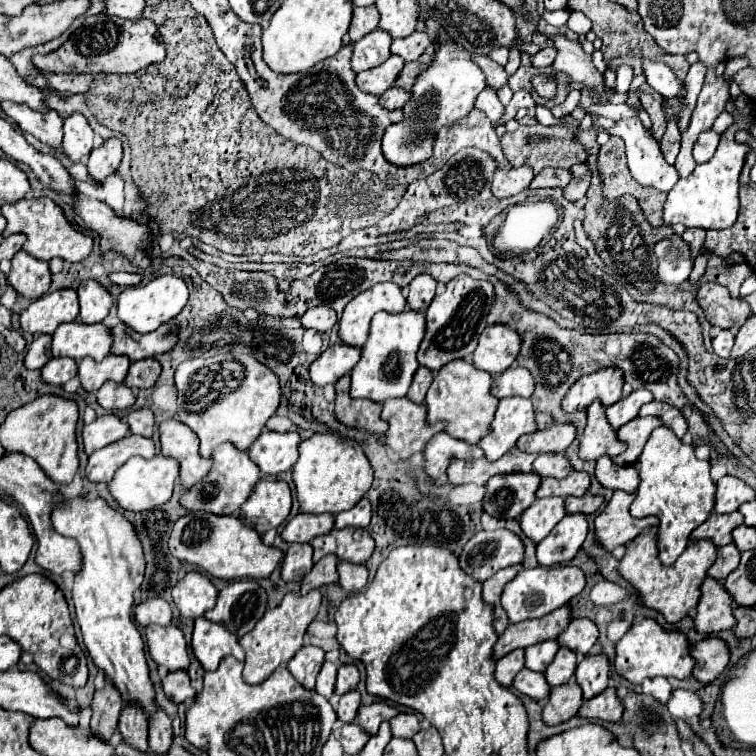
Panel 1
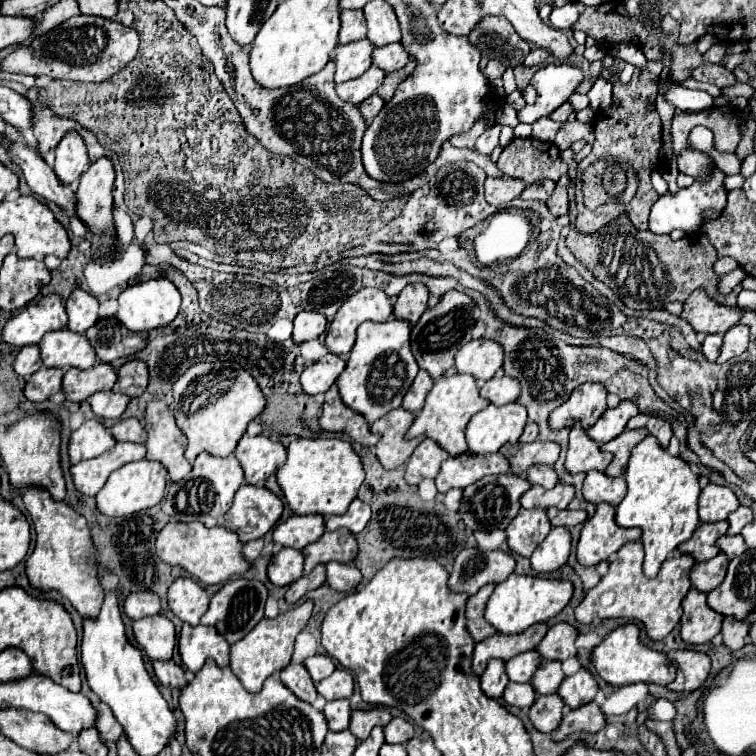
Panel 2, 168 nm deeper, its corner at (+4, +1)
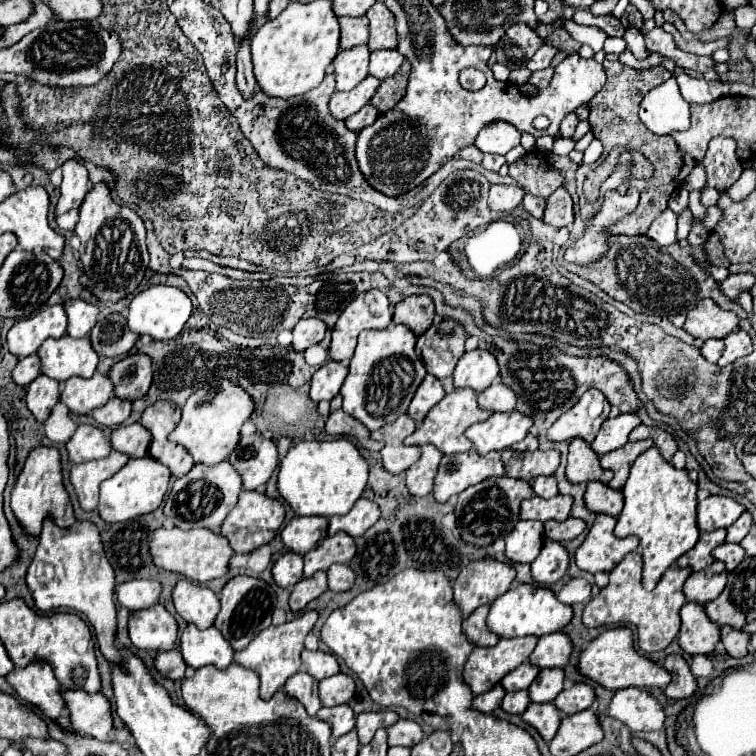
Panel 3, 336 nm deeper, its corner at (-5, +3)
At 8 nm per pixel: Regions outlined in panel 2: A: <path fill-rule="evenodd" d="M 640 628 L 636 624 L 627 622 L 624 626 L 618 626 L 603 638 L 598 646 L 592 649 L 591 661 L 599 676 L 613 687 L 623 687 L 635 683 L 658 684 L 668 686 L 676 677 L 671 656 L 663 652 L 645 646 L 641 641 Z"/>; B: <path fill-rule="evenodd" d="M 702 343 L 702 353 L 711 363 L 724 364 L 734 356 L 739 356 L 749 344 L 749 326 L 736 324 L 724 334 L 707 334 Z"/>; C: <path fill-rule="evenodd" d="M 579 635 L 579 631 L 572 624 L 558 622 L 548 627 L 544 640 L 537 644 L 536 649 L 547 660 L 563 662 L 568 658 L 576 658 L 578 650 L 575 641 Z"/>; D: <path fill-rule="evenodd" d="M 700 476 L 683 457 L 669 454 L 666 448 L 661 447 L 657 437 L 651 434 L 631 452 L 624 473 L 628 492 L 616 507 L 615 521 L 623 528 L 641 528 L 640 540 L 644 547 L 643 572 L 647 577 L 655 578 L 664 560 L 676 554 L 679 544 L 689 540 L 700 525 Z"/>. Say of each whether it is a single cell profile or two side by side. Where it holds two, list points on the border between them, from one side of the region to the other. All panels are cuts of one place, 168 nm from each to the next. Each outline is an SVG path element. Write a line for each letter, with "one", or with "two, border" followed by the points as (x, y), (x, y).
A: one
B: two, border (723, 334), (722, 346), (716, 357), (716, 362)
C: one
D: one

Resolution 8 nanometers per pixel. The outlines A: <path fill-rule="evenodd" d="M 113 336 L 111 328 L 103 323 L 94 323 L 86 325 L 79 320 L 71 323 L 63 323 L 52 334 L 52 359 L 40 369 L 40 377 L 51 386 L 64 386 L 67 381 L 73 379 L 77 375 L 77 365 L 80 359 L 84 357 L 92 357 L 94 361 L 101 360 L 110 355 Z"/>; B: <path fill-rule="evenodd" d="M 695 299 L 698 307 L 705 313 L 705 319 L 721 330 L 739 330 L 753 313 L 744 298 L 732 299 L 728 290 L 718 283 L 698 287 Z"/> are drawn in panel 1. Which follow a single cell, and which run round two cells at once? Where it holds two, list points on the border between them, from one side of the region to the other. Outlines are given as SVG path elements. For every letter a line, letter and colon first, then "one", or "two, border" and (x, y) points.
A: two, border (52, 358), (70, 357), (77, 362)
B: one

